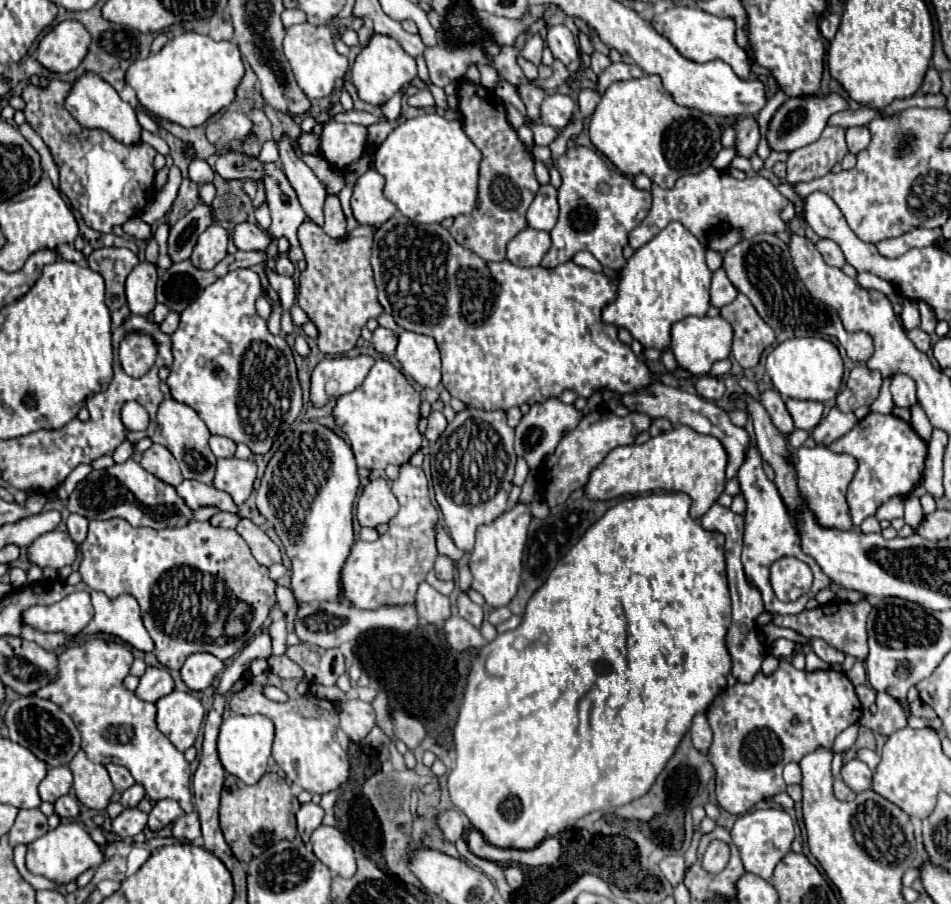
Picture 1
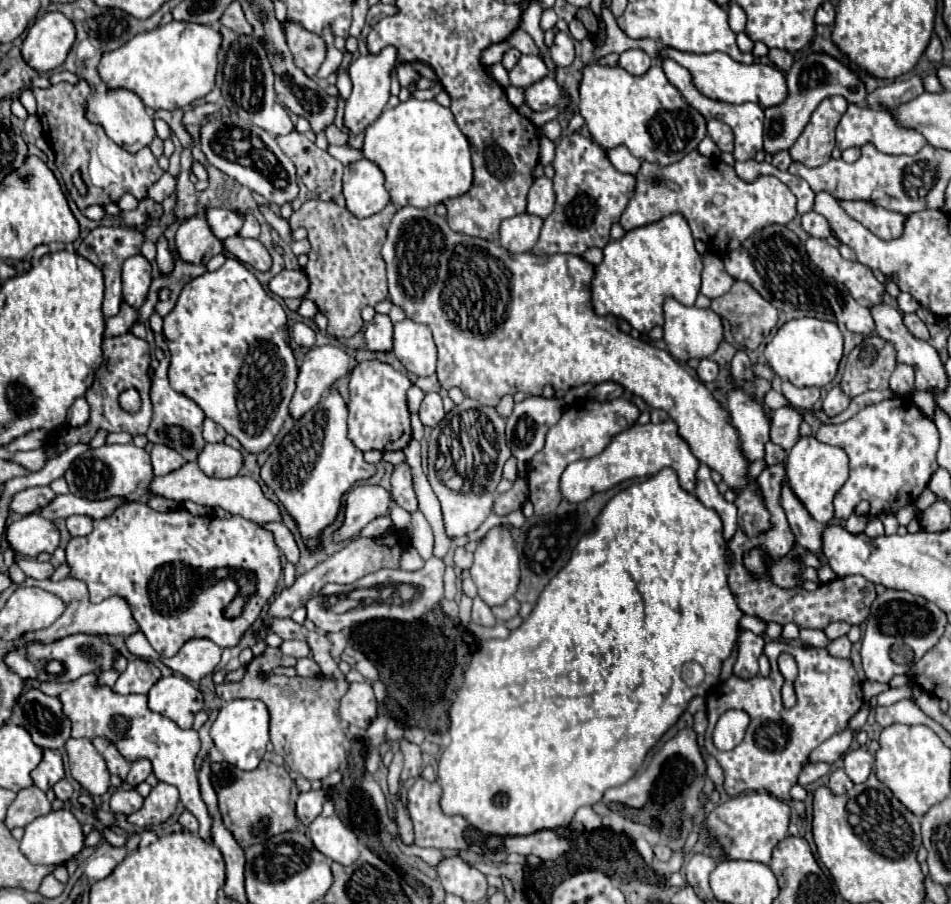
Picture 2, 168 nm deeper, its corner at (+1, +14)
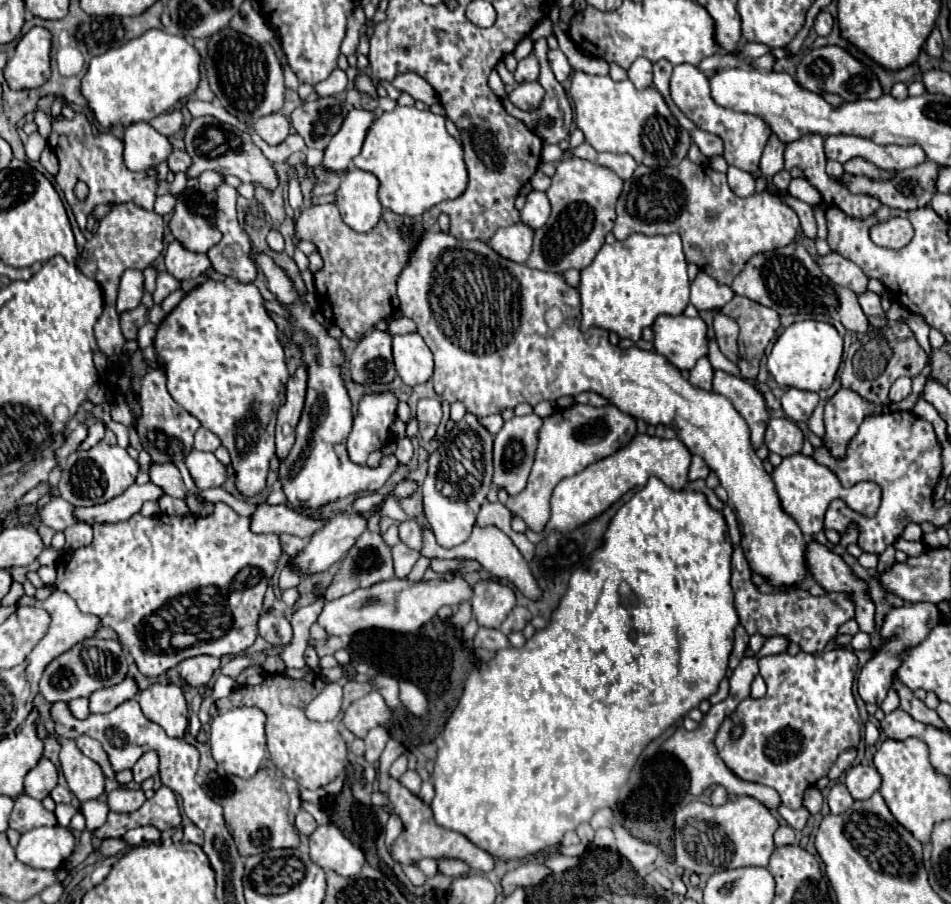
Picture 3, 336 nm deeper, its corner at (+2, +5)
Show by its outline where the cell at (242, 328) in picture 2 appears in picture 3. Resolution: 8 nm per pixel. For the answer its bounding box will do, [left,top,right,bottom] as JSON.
[154,278,290,496]

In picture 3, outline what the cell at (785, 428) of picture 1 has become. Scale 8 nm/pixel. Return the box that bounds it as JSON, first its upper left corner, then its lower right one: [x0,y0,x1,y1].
[766,418,802,458]

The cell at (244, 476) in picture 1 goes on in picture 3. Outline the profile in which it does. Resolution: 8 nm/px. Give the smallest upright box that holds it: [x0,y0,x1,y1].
[186,450,228,490]

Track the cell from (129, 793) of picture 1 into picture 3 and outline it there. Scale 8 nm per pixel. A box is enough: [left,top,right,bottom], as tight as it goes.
[132,752,158,784]

